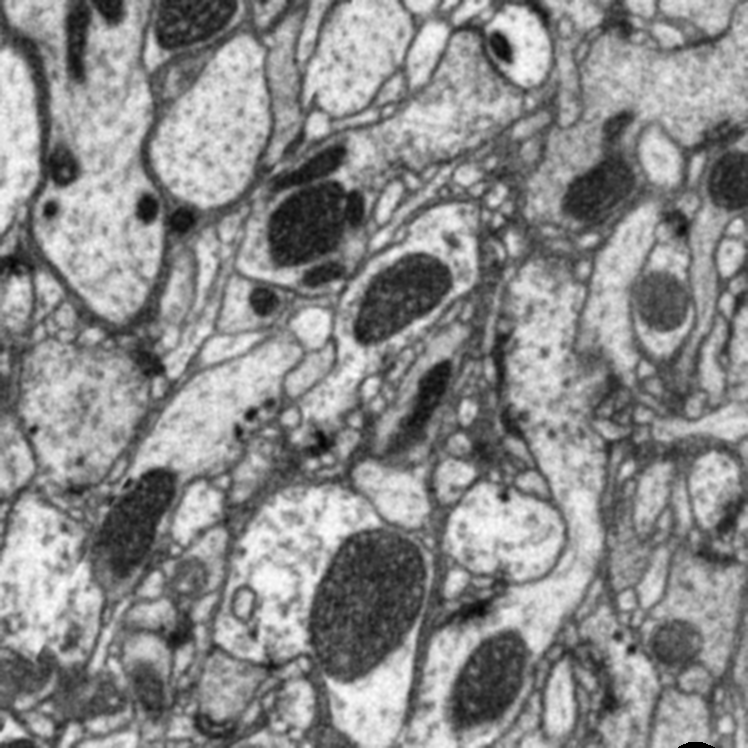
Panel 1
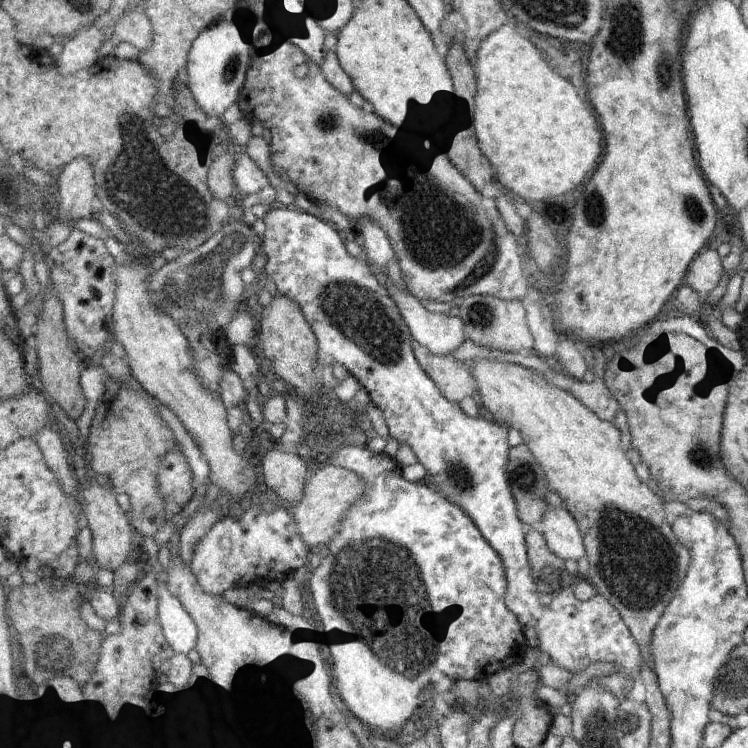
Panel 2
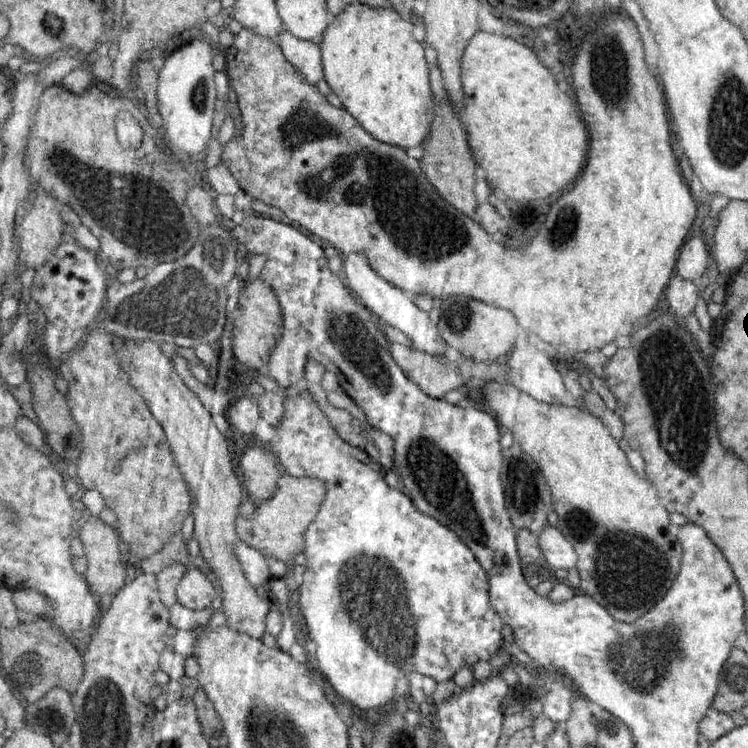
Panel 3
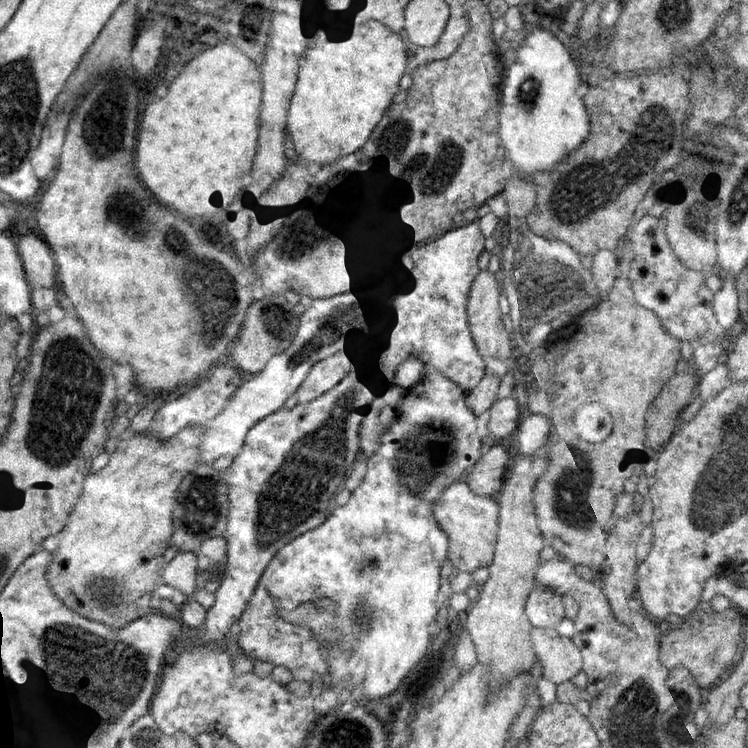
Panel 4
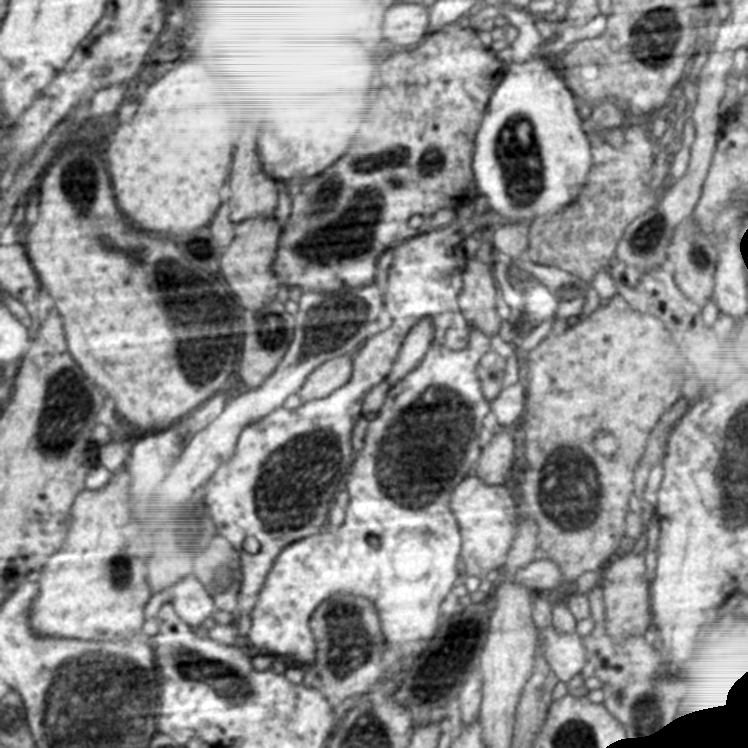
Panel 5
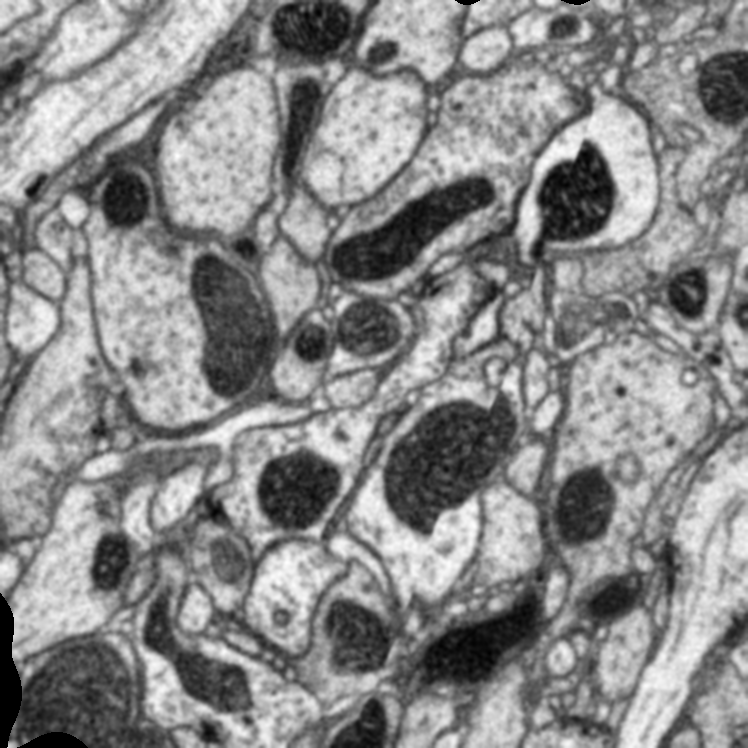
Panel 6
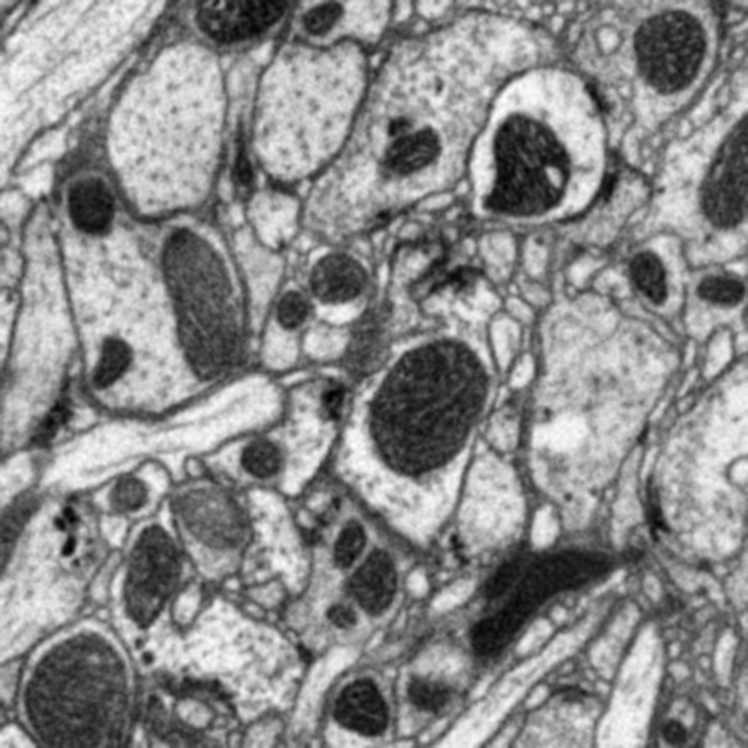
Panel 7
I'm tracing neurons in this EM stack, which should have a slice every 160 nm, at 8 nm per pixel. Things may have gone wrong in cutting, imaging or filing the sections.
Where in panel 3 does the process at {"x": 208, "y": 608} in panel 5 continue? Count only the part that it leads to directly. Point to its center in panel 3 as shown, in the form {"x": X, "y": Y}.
{"x": 557, "y": 552}

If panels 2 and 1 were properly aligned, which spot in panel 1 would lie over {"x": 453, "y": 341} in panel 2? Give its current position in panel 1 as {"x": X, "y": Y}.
{"x": 299, "y": 332}

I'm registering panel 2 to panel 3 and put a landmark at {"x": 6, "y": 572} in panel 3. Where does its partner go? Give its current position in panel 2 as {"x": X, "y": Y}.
{"x": 18, "y": 561}

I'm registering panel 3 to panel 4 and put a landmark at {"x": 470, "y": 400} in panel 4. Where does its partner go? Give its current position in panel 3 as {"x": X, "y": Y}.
{"x": 266, "y": 394}

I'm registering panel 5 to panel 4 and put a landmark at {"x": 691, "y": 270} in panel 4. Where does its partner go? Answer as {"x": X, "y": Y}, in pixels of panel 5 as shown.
{"x": 689, "y": 281}

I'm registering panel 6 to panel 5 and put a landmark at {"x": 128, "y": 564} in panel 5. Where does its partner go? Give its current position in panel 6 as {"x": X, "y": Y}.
{"x": 135, "y": 550}

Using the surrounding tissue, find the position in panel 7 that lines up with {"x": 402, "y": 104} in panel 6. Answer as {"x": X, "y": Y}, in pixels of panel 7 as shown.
{"x": 355, "y": 61}

